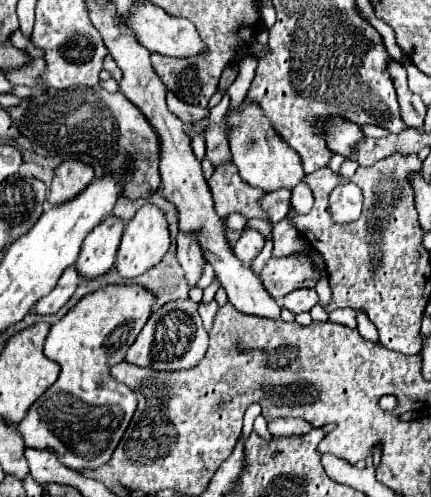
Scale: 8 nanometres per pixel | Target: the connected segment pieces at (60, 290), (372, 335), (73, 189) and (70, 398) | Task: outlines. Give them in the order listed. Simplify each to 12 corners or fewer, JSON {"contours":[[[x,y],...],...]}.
{"contours":[[[76,265],[62,273],[46,297],[36,303],[38,313],[56,313],[80,283]],[[356,311],[358,333],[364,339],[378,341],[374,323],[364,311]],[[80,159],[62,161],[50,187],[52,205],[68,201],[94,179]],[[106,285],[52,325],[62,369],[16,431],[70,469],[104,465],[136,409],[108,369],[152,315]]]}

